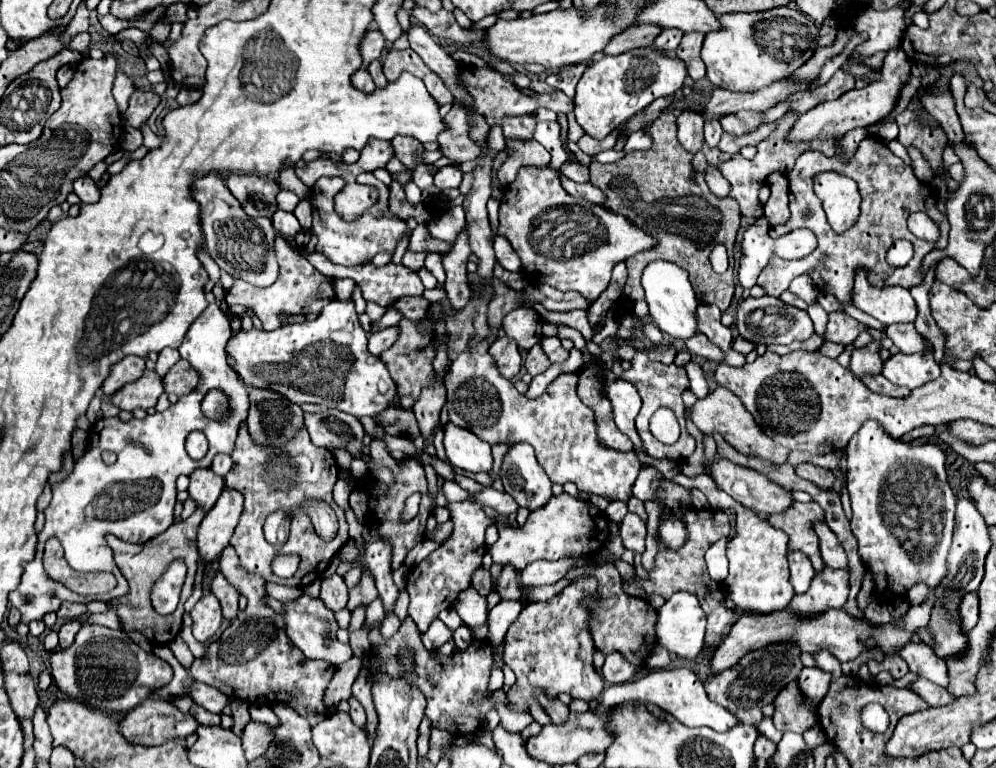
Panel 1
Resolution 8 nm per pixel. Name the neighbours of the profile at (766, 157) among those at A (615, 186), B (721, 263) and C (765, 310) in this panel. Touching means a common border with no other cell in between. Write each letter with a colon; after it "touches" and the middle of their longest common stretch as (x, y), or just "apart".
A: touches (736, 204)
B: apart
C: apart

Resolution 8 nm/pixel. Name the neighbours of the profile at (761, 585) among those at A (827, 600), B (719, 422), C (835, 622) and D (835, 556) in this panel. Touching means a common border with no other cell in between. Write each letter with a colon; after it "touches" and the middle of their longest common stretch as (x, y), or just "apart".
A: touches (789, 600)
B: apart
C: touches (762, 612)
D: apart

